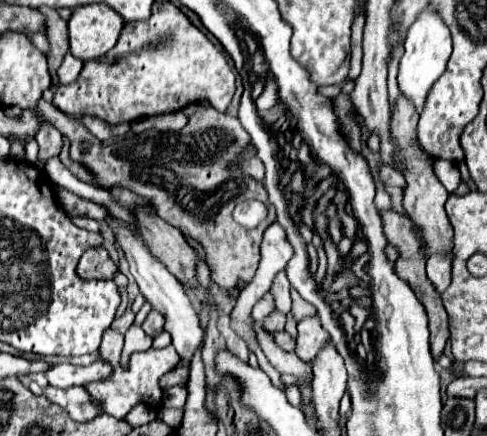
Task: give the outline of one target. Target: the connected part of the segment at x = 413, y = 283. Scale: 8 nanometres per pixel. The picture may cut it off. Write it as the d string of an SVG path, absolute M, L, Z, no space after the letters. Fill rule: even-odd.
M382 211L382 221L384 221L384 233L388 237L388 243L396 245L400 251L400 259L396 263L396 273L410 283L410 287L416 291L418 299L424 303L428 319L430 319L430 347L432 347L432 355L438 357L442 355L442 349L450 337L448 331L448 315L446 309L442 307L442 299L440 293L434 291L434 285L430 283L430 279L426 277L426 255L422 255L420 247L422 247L422 237L418 235L418 227L414 227L414 223L410 223L410 219L406 215L400 215L396 211Z

